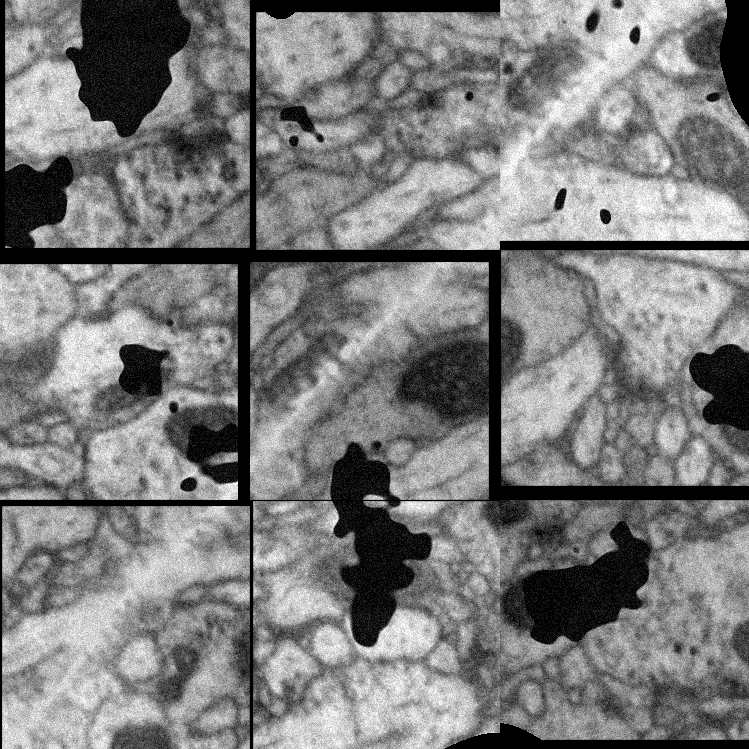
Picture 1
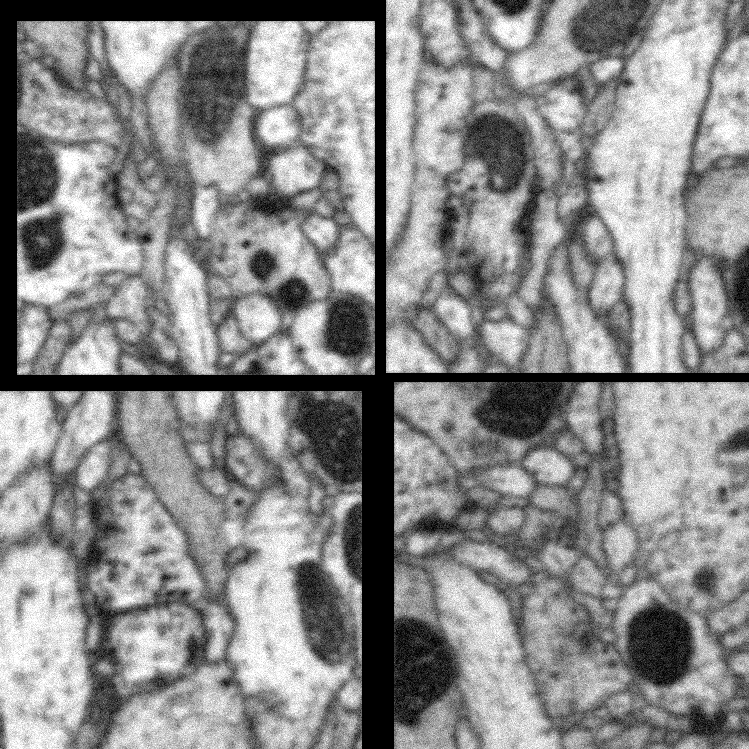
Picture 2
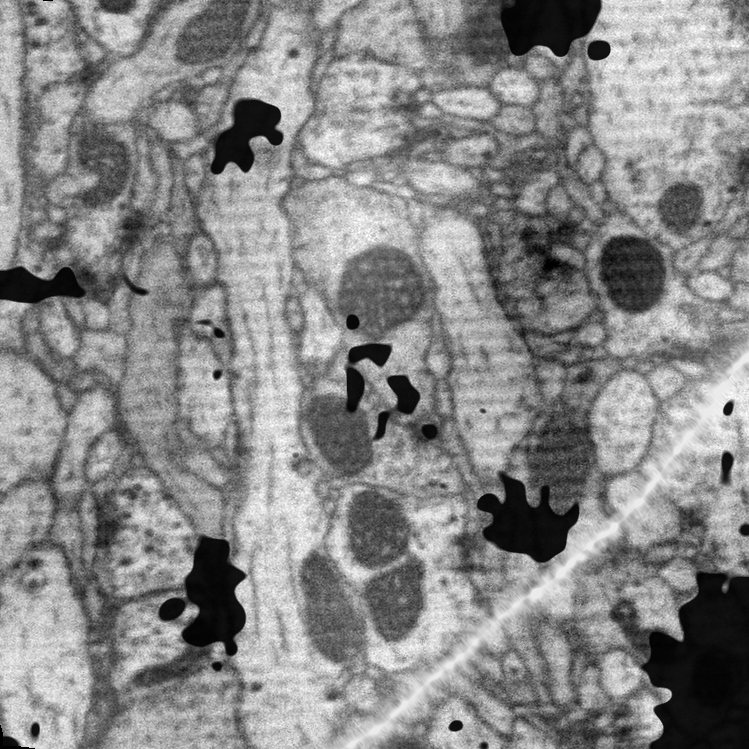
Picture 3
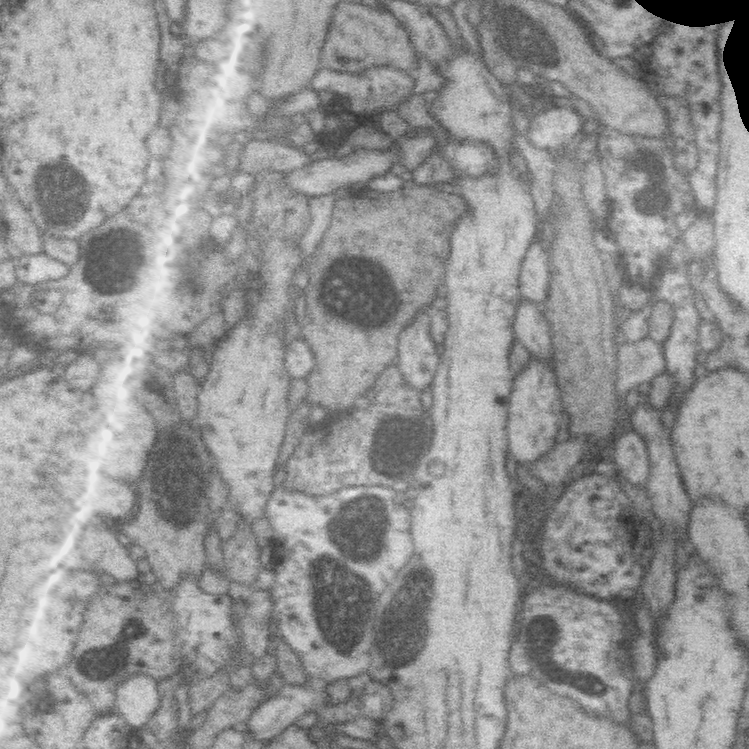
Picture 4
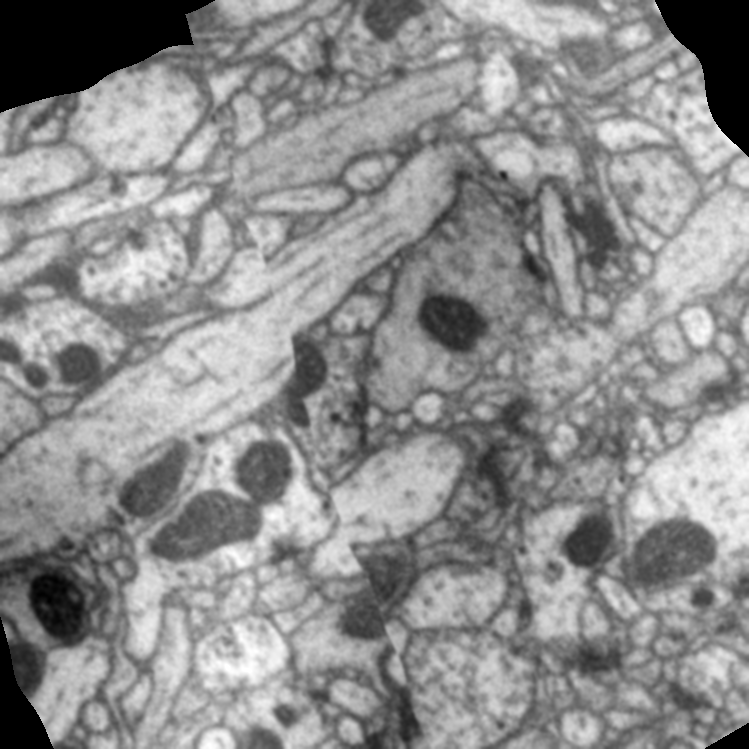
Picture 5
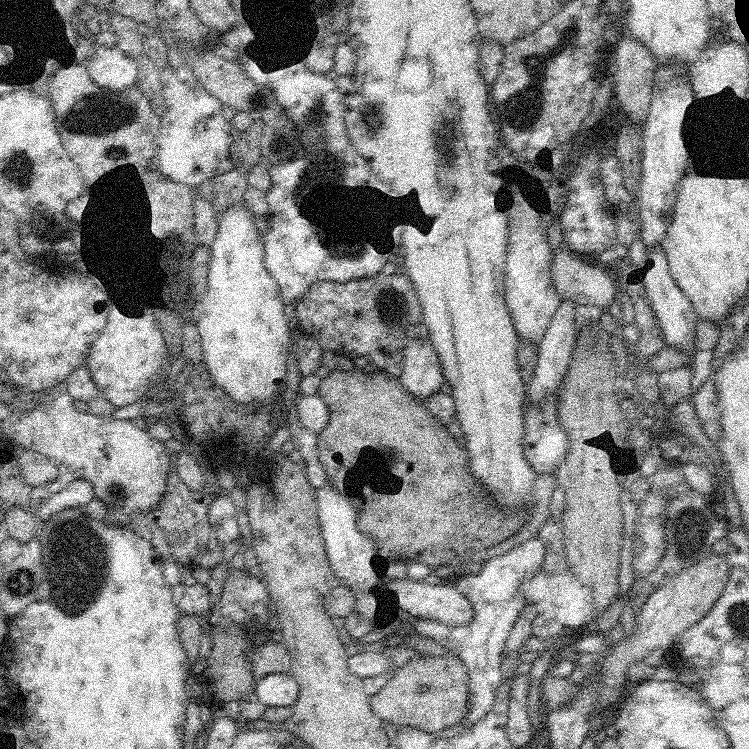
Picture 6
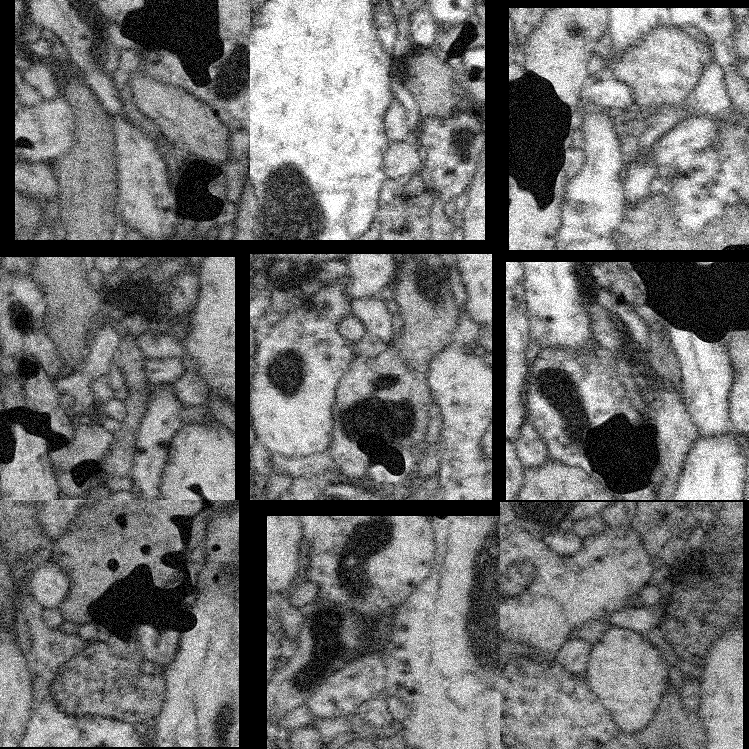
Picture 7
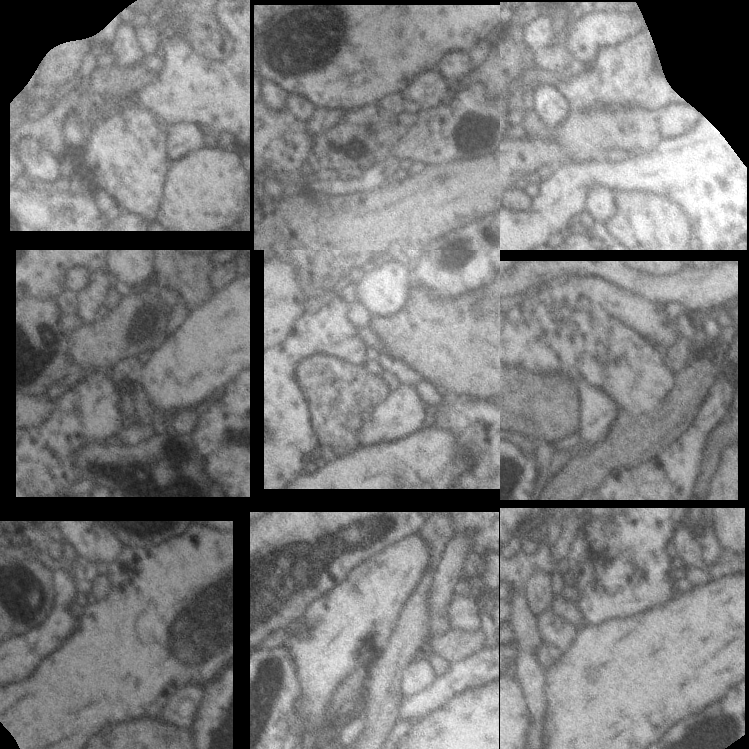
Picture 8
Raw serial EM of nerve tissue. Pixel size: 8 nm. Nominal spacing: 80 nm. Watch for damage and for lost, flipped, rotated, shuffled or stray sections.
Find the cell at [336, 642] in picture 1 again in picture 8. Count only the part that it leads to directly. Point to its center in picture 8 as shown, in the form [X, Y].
[129, 256]

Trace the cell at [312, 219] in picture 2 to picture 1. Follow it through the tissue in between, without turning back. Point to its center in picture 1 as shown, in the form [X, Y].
[221, 717]

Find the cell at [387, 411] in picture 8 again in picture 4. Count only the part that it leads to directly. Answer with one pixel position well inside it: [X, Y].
[417, 355]

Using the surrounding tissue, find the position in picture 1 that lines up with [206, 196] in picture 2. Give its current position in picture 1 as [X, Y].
[241, 588]

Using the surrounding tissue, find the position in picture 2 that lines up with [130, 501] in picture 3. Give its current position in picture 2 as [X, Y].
[124, 510]

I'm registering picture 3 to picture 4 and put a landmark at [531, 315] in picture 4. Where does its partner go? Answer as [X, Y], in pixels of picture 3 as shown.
[207, 313]

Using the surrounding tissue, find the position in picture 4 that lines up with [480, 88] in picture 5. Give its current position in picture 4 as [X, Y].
[550, 150]

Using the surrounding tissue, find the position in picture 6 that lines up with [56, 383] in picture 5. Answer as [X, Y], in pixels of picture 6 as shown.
[511, 81]

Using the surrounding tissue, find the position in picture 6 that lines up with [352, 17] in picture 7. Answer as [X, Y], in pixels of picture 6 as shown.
[158, 748]

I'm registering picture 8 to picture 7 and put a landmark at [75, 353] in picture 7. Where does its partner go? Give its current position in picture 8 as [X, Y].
[517, 542]

